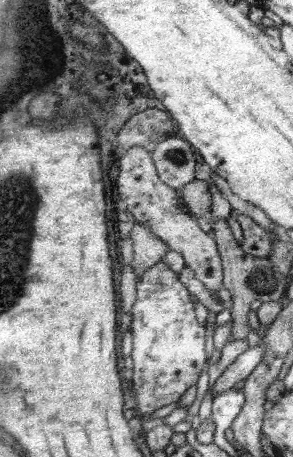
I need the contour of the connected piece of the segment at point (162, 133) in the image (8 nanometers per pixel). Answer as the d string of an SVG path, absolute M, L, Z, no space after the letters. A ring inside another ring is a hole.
M146 109L131 117L118 132L120 153L134 146L153 152L161 141L178 135L178 125L170 113L162 109Z

